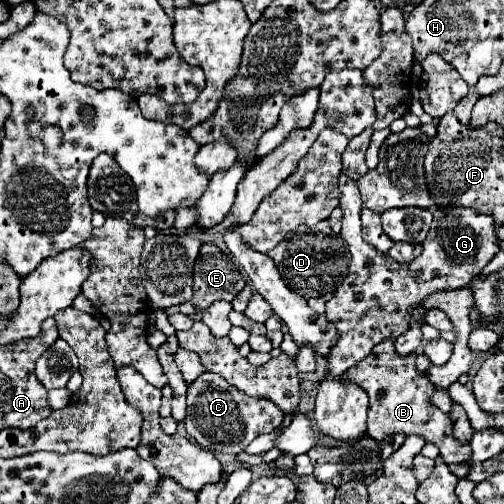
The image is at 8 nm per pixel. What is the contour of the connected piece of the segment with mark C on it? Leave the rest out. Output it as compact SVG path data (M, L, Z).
M204 372L192 386L188 386L188 416L184 422L186 432L196 444L208 448L210 452L244 452L256 436L276 430L282 424L282 418L284 412L280 412L274 402L258 396L246 396L218 374Z

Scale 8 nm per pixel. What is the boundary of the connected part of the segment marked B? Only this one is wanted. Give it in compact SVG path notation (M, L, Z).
M384 340L376 346L376 354L368 354L360 364L352 366L344 372L344 378L362 386L369 396L369 409L367 419L367 434L374 440L386 440L394 434L416 434L422 436L426 442L438 446L440 456L450 466L450 472L458 478L468 476L468 452L470 446L460 444L452 436L452 420L448 414L440 412L430 404L430 396L434 394L434 386L428 382L424 374L416 370L416 354L398 356L394 352L394 340Z

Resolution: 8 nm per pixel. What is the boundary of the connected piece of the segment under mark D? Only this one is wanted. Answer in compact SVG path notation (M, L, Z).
M324 220L316 226L300 226L296 232L290 232L276 248L268 252L274 260L282 280L292 288L296 294L304 298L318 298L332 294L348 276L348 246L340 234L334 234L330 224Z

